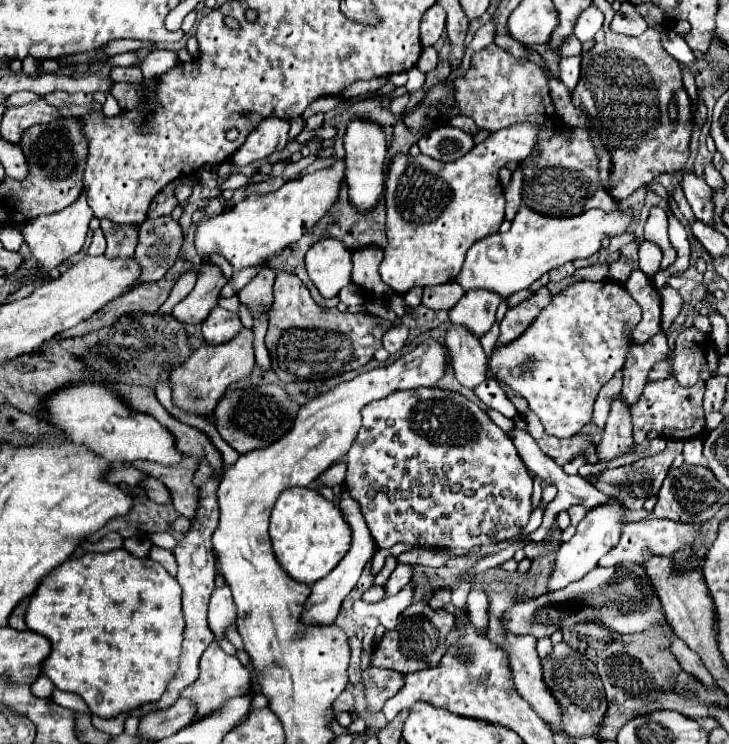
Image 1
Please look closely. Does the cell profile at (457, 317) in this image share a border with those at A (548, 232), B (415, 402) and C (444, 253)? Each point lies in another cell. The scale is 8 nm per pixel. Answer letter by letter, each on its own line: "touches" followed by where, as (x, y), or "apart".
A: touches (487, 290)
B: apart
C: apart

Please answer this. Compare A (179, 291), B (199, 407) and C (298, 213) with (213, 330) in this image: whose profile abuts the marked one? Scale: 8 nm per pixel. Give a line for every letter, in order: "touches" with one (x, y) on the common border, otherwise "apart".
A: apart
B: touches (225, 341)
C: apart

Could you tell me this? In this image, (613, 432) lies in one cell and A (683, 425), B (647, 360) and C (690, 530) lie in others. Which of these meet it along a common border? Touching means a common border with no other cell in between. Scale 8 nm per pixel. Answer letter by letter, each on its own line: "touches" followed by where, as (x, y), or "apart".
A: touches (631, 426)
B: touches (624, 400)
C: apart

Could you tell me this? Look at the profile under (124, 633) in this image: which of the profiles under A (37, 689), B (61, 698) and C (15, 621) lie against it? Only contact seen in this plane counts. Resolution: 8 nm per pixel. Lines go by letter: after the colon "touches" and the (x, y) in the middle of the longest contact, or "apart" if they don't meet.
A: touches (49, 679)
B: touches (76, 695)
C: touches (24, 613)

